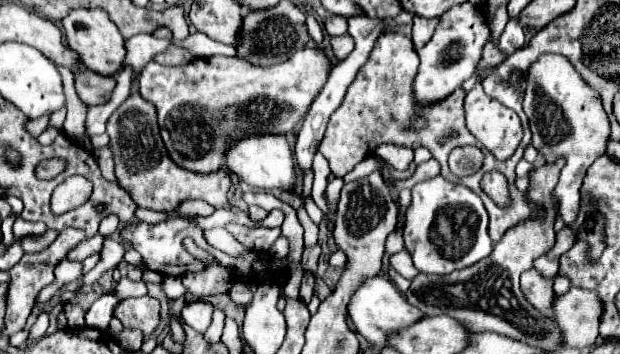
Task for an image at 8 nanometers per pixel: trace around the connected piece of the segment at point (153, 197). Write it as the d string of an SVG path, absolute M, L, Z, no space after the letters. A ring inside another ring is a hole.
M138 92L130 94L130 98L110 116L106 132L110 136L110 146L116 160L116 178L126 190L130 190L132 200L138 202L140 208L170 212L184 200L206 200L214 208L231 206L227 198L232 184L228 170L194 174L192 170L180 168L168 156L168 150L160 138L154 106L150 106L150 102L146 102Z

